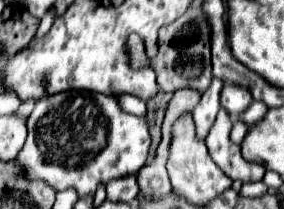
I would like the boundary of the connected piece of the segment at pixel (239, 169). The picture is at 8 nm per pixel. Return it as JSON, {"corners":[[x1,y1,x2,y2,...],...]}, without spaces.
{"corners":[[221,110,217,114,215,124,209,130,207,136,207,148,213,158,213,162,219,164,219,168,231,178,231,180,241,180,241,182,259,182,265,174,265,168,257,162,247,162,241,156,241,146,233,144,229,140,231,134,231,116]]}

